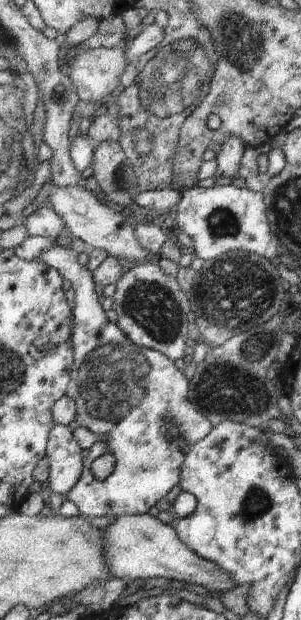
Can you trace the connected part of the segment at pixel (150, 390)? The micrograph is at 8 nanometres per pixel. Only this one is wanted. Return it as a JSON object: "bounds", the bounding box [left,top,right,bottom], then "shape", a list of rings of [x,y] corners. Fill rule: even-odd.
{"bounds":[39,244,212,518],"shape":[[[53,244],[49,250],[41,253],[39,259],[48,262],[50,268],[62,273],[74,289],[73,344],[76,362],[67,395],[76,402],[76,421],[79,426],[86,427],[98,436],[98,440],[90,447],[90,452],[85,458],[85,471],[82,473],[82,478],[77,487],[70,492],[68,499],[88,518],[147,513],[158,500],[168,494],[171,488],[178,485],[179,472],[184,460],[183,452],[169,442],[166,436],[166,420],[172,422],[187,445],[202,440],[202,437],[210,432],[212,425],[188,402],[189,381],[184,377],[183,371],[176,369],[173,361],[161,352],[134,344],[116,324],[106,319],[106,310],[102,308],[100,298],[96,295],[93,273],[80,264],[79,254],[72,248],[61,248]],[[106,453],[114,457],[114,467],[109,476],[104,481],[100,481],[94,477],[90,466],[96,458]]]}

